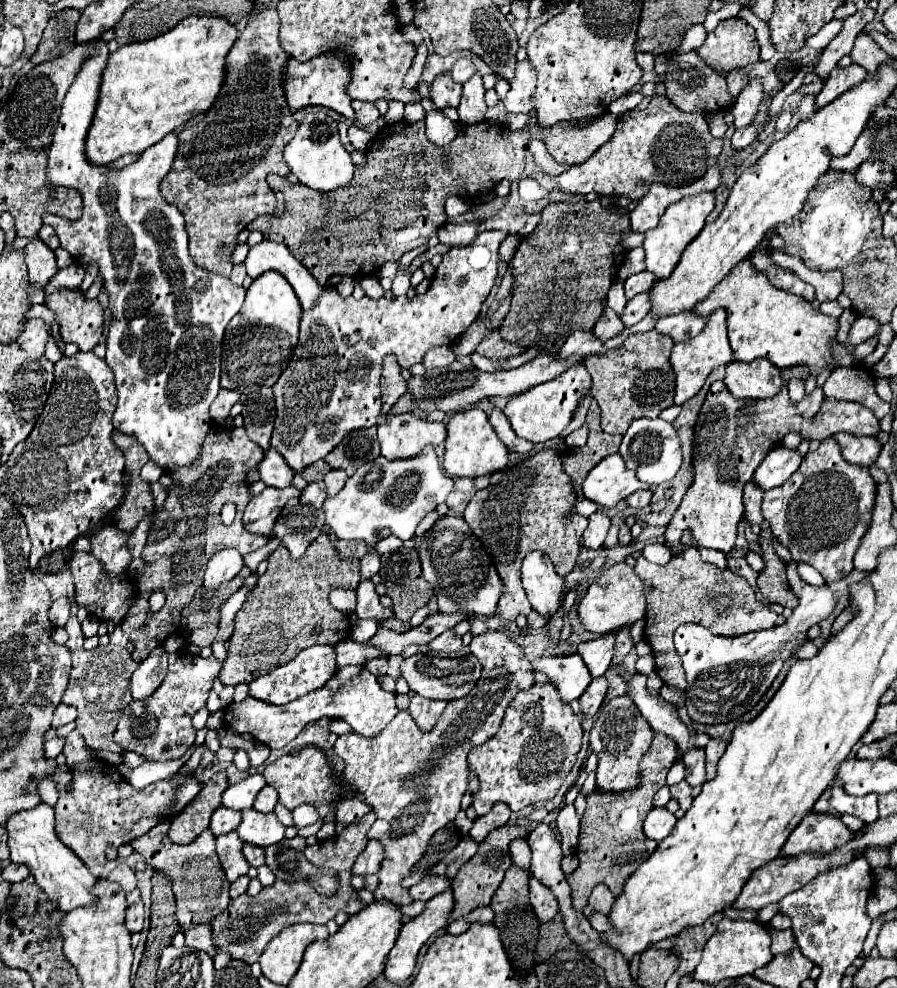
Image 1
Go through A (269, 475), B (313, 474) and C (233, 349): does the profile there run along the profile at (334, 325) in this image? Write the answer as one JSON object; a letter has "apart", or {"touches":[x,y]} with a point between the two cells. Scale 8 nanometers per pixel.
{"A":{"touches":[283,458]},"B":{"touches":[312,464]},"C":{"touches":[293,350]}}

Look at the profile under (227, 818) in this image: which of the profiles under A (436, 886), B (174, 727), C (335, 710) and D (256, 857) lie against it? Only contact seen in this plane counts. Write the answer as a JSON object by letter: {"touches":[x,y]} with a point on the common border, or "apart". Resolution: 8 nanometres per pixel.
{"A":"apart","B":"apart","C":"apart","D":"apart"}

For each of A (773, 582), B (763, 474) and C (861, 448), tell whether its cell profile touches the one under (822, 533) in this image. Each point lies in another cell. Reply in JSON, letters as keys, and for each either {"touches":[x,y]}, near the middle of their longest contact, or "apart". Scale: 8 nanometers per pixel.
{"A":{"touches":[769,524]},"B":{"touches":[789,478]},"C":{"touches":[844,457]}}

